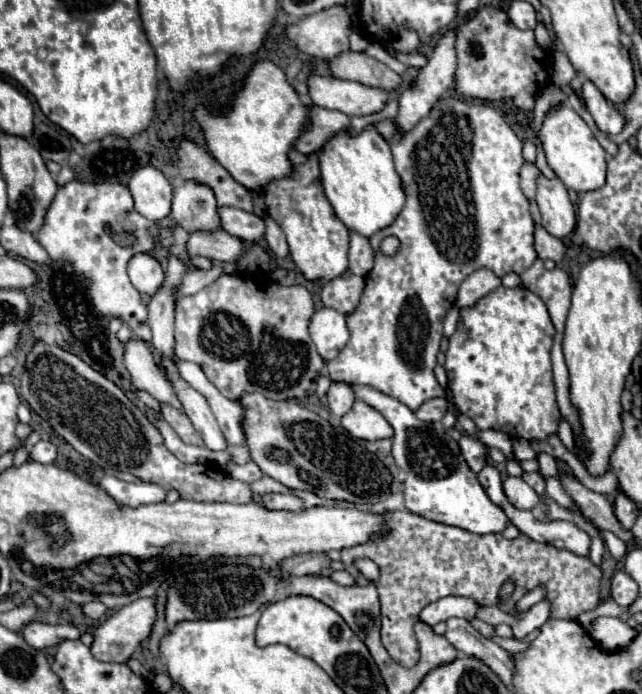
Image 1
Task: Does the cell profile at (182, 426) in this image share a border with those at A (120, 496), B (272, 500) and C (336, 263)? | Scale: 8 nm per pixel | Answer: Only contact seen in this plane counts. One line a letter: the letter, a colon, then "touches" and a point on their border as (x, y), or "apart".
A: apart
B: apart
C: apart

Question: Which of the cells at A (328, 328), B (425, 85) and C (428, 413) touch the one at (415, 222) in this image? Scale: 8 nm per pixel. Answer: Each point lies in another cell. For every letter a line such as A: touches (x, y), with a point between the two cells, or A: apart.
A: touches (347, 340)
B: touches (425, 116)
C: touches (427, 400)

